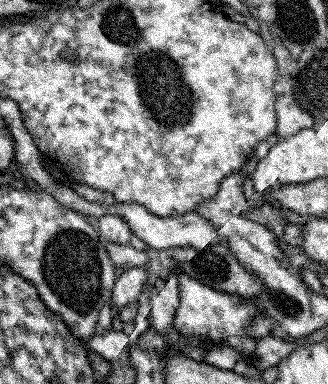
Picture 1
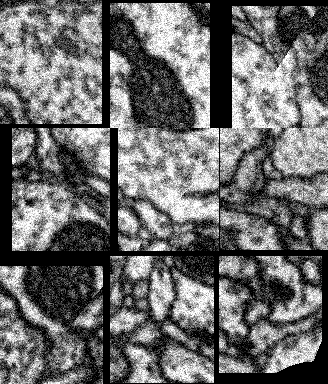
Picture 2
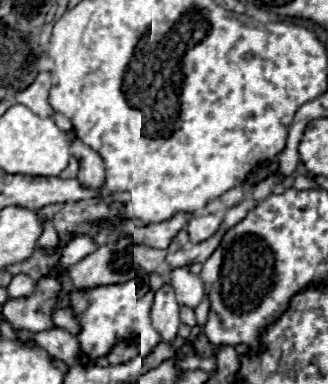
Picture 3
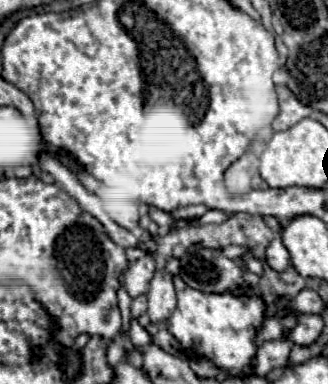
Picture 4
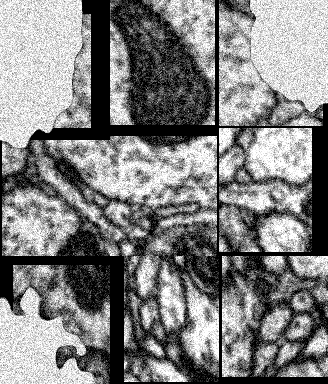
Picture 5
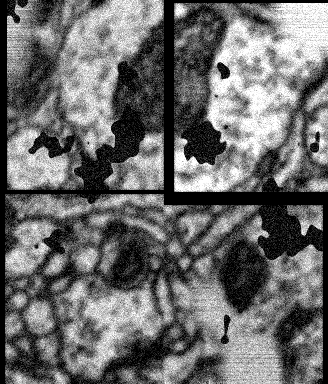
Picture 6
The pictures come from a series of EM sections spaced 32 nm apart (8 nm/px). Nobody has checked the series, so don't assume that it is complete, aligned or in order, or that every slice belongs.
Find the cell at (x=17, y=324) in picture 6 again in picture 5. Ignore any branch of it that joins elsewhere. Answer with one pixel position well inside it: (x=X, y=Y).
(x=300, y=328)

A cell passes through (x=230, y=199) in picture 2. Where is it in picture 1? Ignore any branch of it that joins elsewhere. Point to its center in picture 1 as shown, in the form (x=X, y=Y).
(x=229, y=210)

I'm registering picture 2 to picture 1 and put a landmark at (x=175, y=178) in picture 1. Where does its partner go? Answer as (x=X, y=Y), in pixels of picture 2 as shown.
(x=185, y=177)

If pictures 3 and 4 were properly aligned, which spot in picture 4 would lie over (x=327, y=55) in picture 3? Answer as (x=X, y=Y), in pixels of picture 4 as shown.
(x=0, y=43)

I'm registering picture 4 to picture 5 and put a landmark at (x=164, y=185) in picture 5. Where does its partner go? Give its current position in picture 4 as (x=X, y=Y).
(x=170, y=183)

